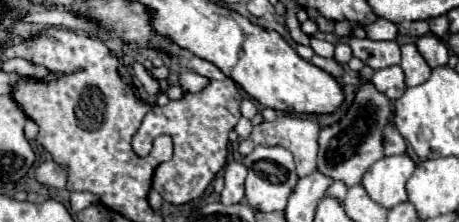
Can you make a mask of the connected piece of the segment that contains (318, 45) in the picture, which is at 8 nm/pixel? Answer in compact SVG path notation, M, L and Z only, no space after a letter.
M311 36L310 46L317 55L326 58L331 58L334 56L334 45L326 40L318 40L317 38Z

